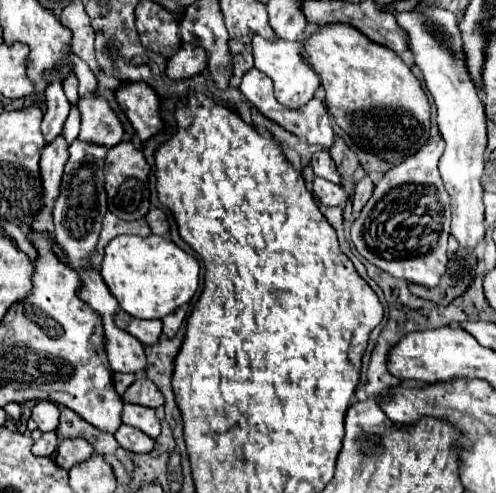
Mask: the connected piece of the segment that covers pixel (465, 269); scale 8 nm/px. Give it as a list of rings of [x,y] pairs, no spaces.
[[[458,248],[450,256],[448,262],[454,262],[454,268],[448,268],[444,272],[444,276],[442,276],[438,286],[428,288],[428,286],[416,286],[414,282],[410,282],[408,284],[410,292],[420,296],[420,298],[424,298],[424,300],[440,304],[440,306],[448,306],[454,300],[454,296],[462,296],[466,292],[466,288],[470,286],[472,278],[474,278],[476,258],[468,250]]]

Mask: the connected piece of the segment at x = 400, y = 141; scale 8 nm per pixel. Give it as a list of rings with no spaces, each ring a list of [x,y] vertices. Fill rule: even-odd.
[[[322,24],[318,26],[306,40],[302,48],[302,58],[308,66],[320,76],[322,88],[326,90],[324,104],[328,112],[334,116],[336,124],[352,136],[354,144],[370,154],[376,154],[384,160],[402,160],[412,156],[428,142],[430,132],[430,104],[426,92],[422,90],[420,80],[412,74],[412,70],[396,56],[392,50],[364,38],[354,26],[348,24]]]

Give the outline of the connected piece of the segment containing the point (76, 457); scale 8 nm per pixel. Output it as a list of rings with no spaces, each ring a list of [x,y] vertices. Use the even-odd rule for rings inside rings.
[[[66,438],[58,446],[56,464],[70,470],[74,464],[84,462],[92,454],[94,454],[94,448],[90,446],[88,440],[84,440],[84,438]]]

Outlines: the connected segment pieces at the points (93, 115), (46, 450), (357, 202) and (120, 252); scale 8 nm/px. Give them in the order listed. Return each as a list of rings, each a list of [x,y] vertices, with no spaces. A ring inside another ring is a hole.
[[[100,94],[80,98],[78,108],[82,116],[78,138],[84,138],[84,142],[100,142],[100,146],[108,148],[122,142],[122,122]]]
[[[44,432],[32,446],[34,456],[52,456],[58,446],[58,436],[56,432]]]
[[[364,176],[362,180],[356,182],[354,188],[354,198],[352,198],[352,206],[354,206],[354,214],[358,214],[358,210],[368,202],[368,198],[372,196],[374,190],[374,182],[370,180],[370,176]]]
[[[116,236],[106,246],[100,274],[124,312],[134,318],[160,320],[194,298],[200,282],[200,264],[164,236]]]

